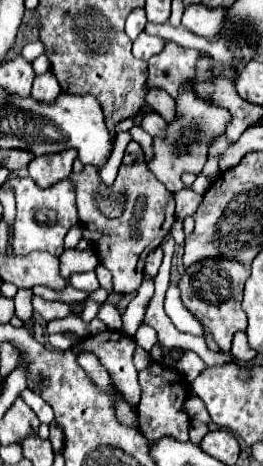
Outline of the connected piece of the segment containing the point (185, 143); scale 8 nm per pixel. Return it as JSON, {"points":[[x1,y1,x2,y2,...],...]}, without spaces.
{"points":[[181,88,181,96,177,96,175,104,177,116,173,122,167,122,163,138,153,138,153,158,147,162,149,170,171,192,179,190,181,174,201,174,209,156,209,144,213,144,217,136,225,136,225,124,229,122,229,112,225,112,225,108,213,108,213,104,205,104,205,100,197,100,193,88]]}

